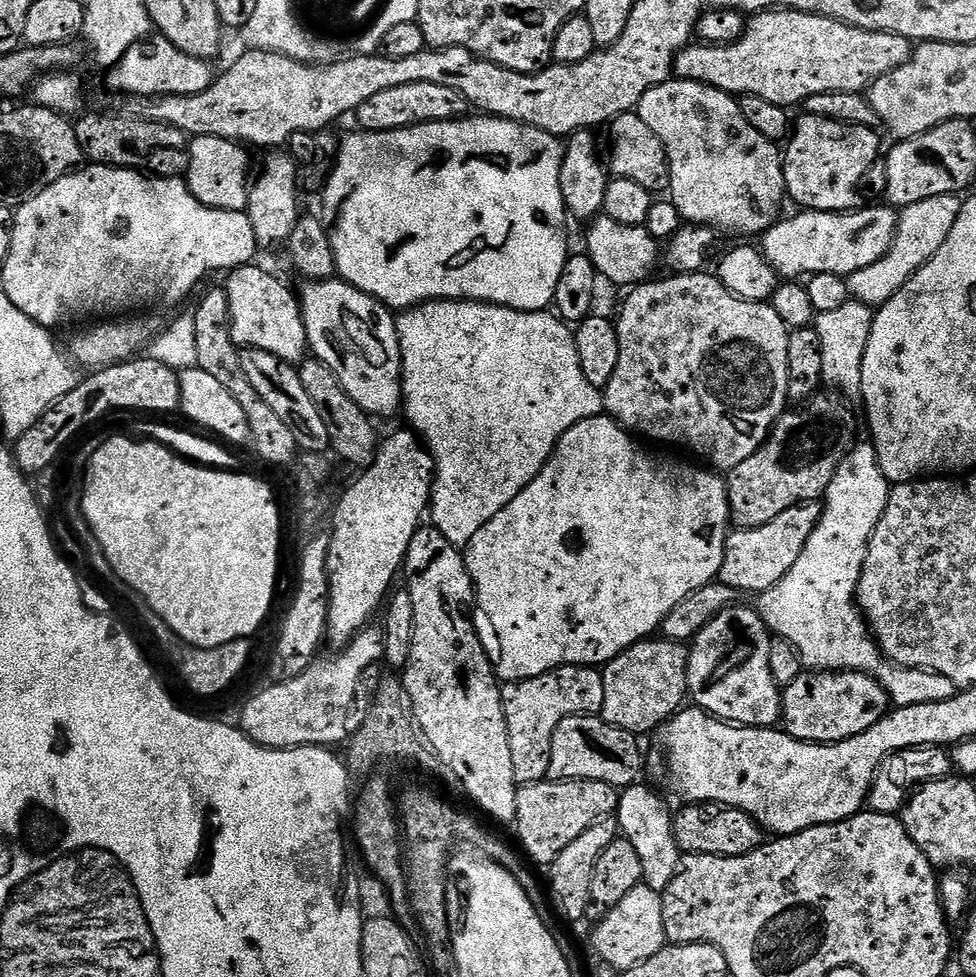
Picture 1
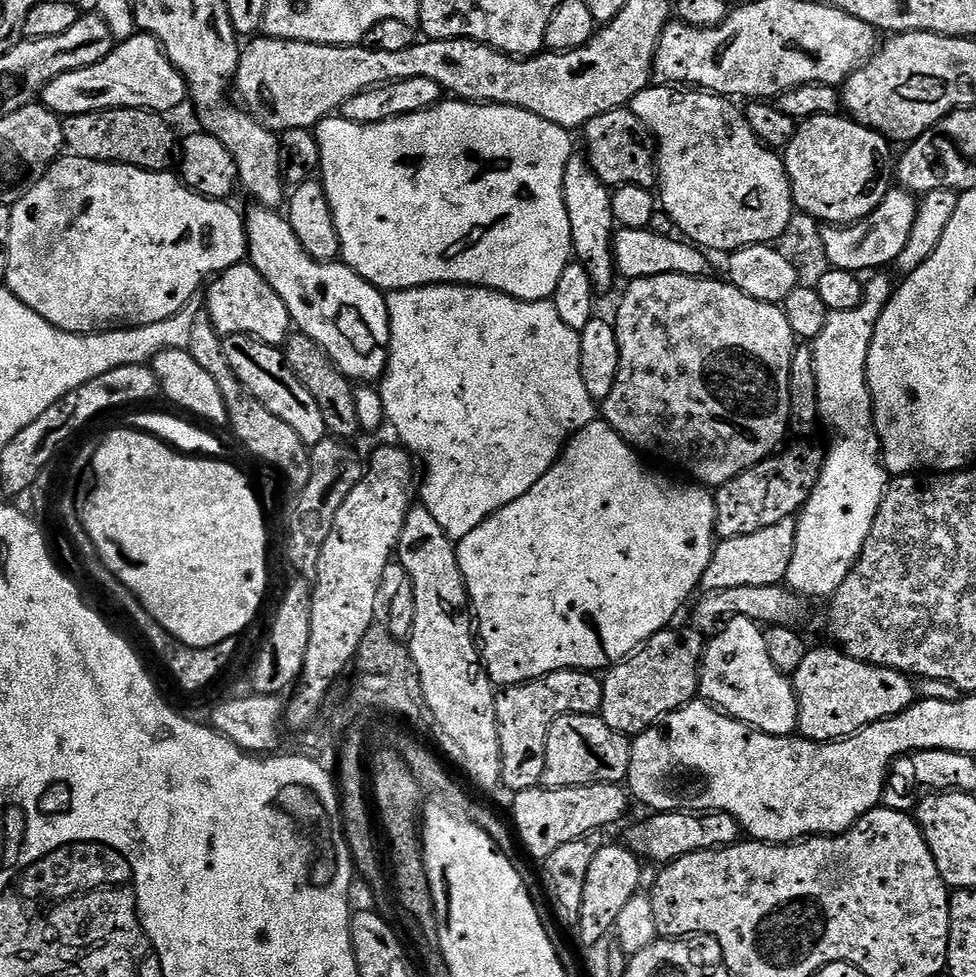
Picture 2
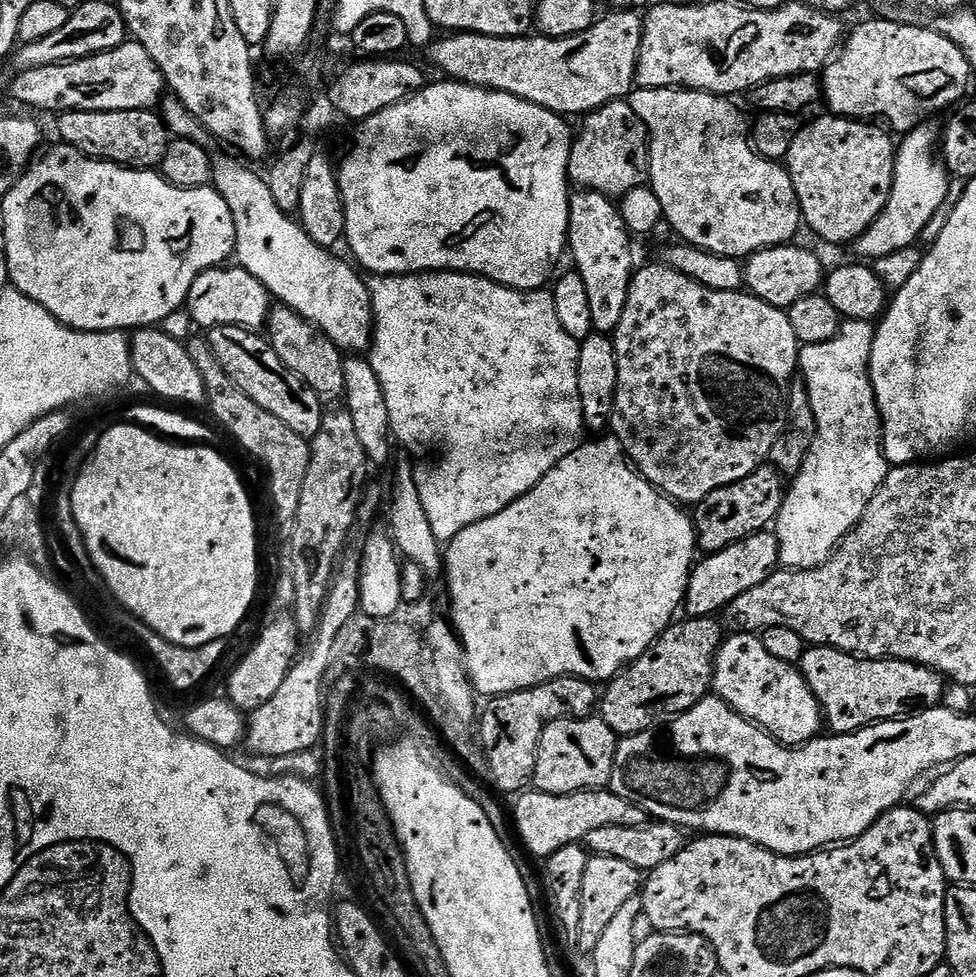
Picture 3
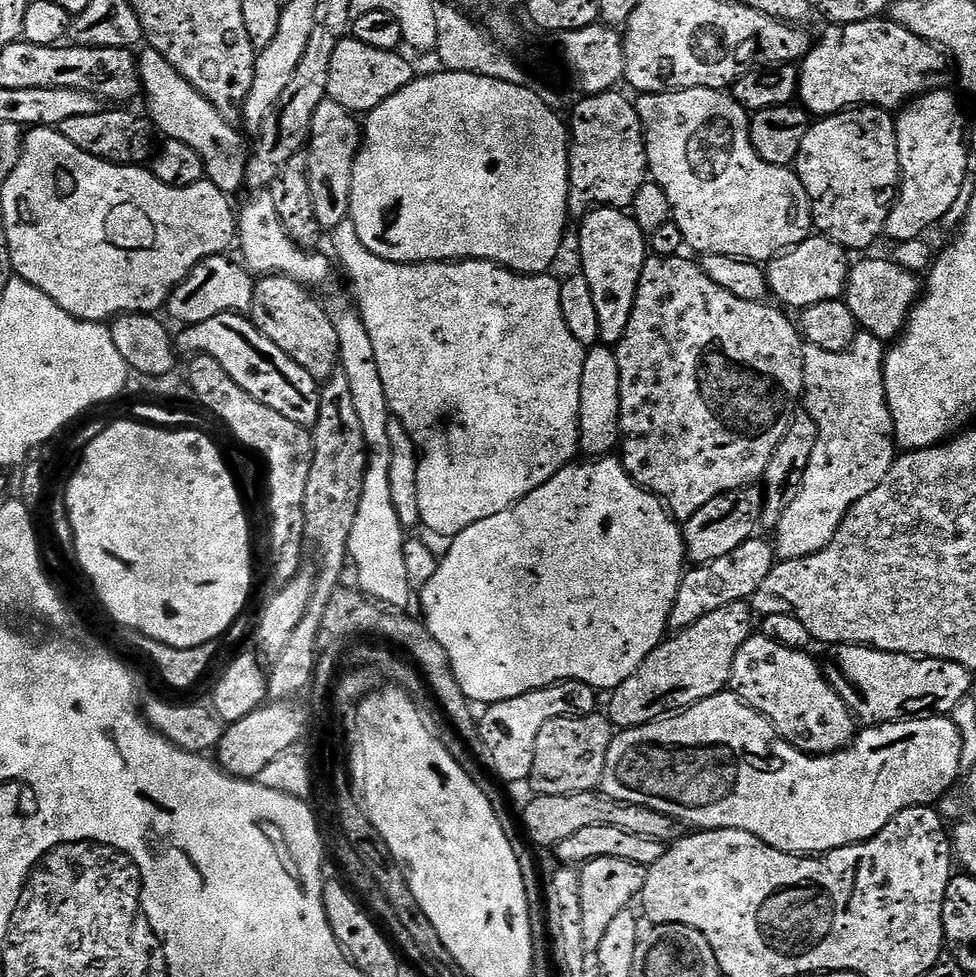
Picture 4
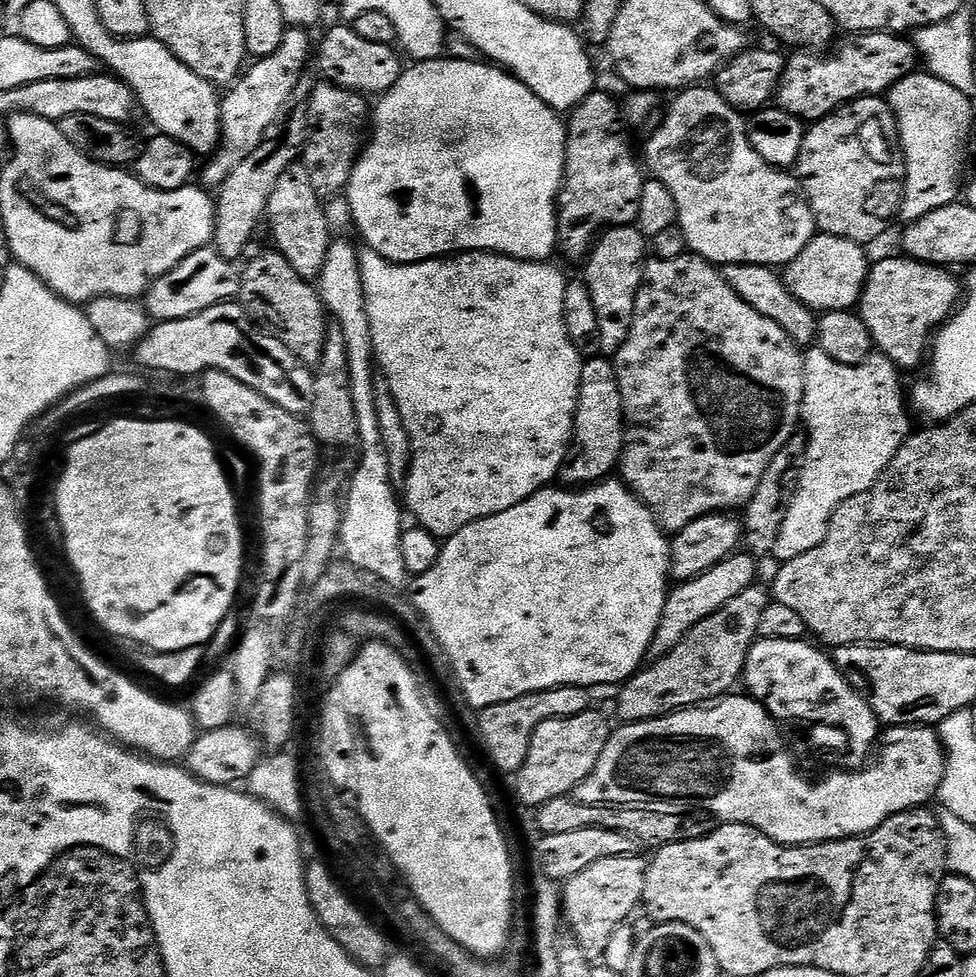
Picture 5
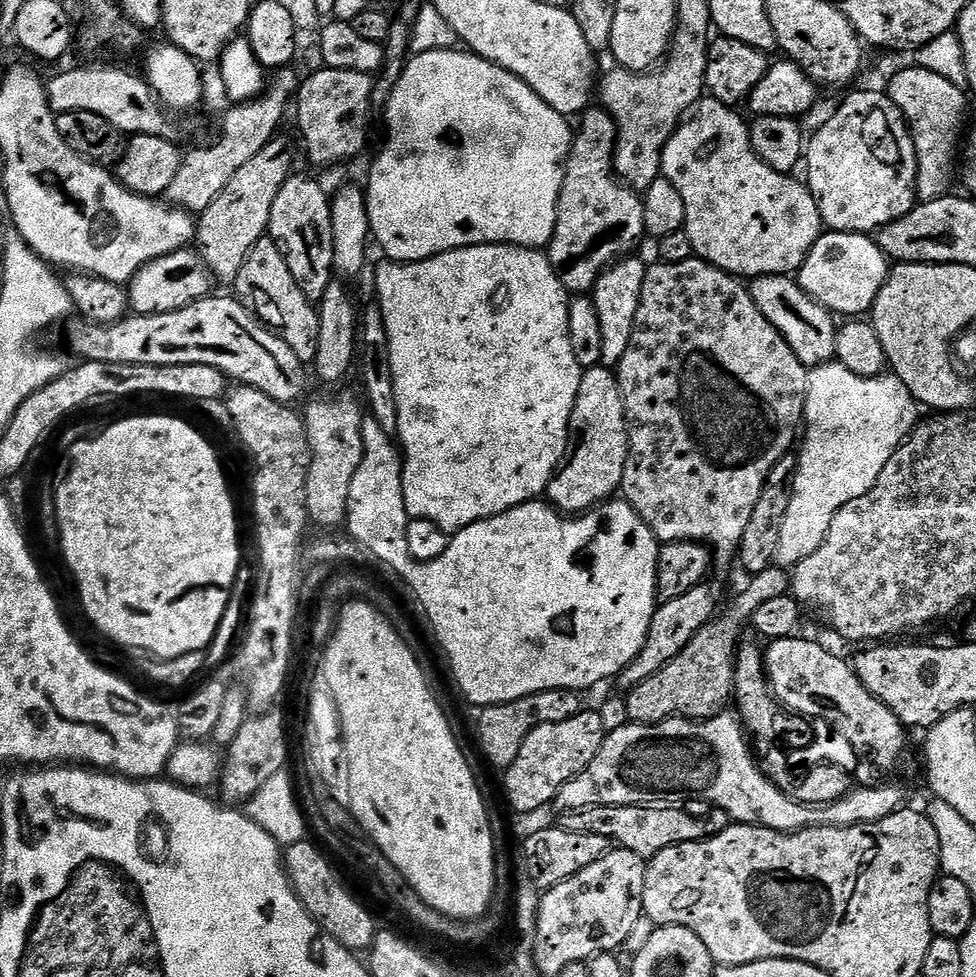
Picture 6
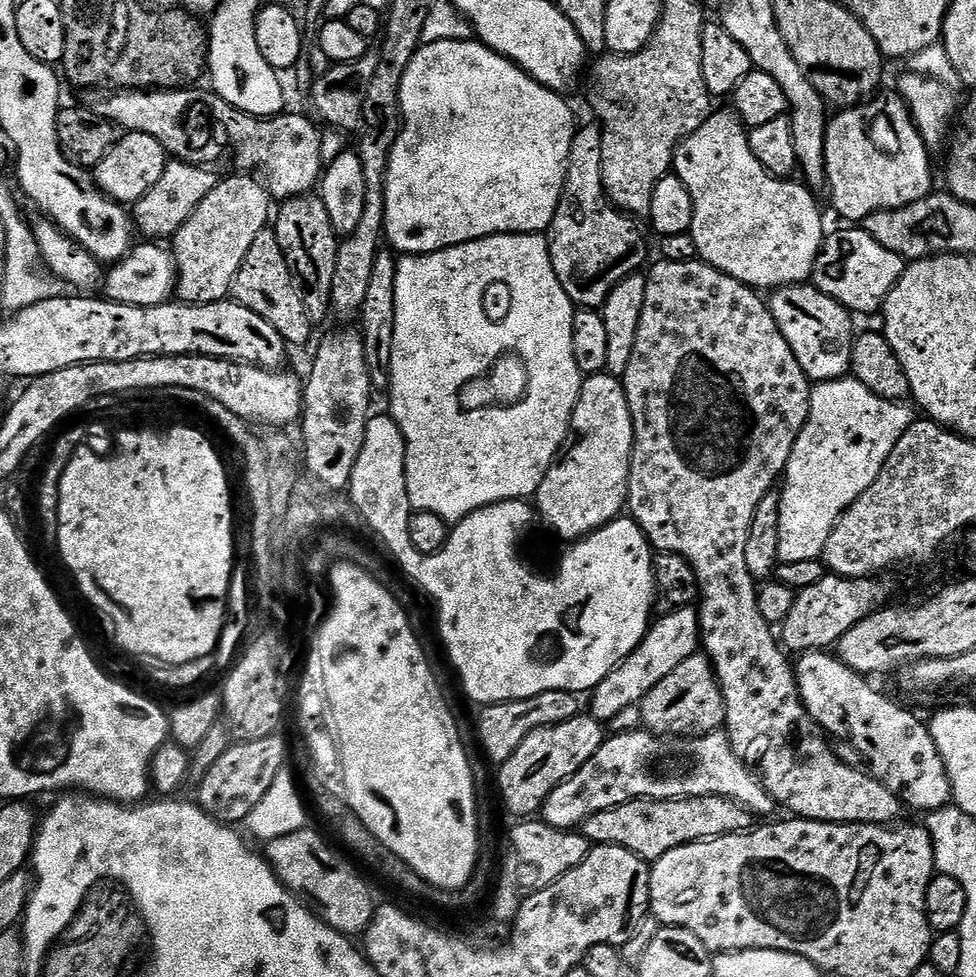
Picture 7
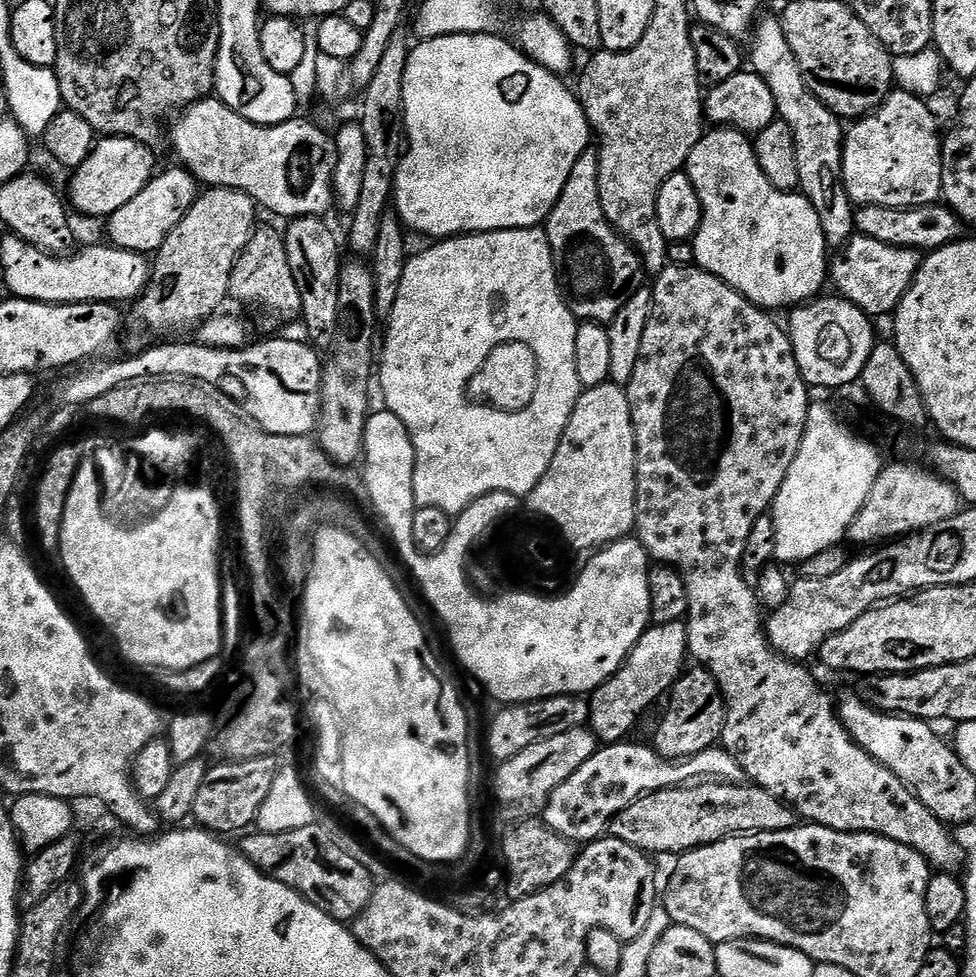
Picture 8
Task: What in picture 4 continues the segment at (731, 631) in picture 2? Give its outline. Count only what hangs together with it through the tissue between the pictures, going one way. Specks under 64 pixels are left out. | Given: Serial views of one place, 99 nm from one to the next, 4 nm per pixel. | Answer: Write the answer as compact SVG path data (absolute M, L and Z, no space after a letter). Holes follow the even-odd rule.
M753 634L734 658L730 688L743 704L749 704L755 712L765 716L776 728L776 733L799 752L839 752L852 743L858 724L824 677L817 657L815 660L808 654L798 648L778 646L778 642L770 642L770 638Z

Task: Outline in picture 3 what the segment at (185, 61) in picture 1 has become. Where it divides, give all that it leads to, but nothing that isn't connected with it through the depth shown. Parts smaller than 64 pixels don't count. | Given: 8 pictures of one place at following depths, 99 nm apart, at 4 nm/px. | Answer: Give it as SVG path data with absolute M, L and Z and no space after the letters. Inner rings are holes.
M125 42L114 50L99 52L86 58L38 66L25 72L17 71L15 75L16 81L12 84L13 98L20 104L29 104L40 112L53 114L82 110L152 110L166 96L162 70L158 70L154 58L146 54L146 46L135 42Z

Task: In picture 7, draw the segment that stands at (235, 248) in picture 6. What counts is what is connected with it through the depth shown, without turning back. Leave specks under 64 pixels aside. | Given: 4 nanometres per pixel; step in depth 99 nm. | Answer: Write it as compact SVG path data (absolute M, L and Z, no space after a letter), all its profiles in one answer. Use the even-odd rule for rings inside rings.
M235 174L221 179L202 198L200 205L190 214L190 218L181 228L176 231L174 237L174 255L176 257L176 291L175 295L185 304L213 304L219 300L225 299L231 293L232 283L246 258L250 254L250 246L254 246L254 238L262 234L262 230L269 227L270 214L268 211L274 205L273 197L270 195L267 187L260 184L255 175L252 174Z

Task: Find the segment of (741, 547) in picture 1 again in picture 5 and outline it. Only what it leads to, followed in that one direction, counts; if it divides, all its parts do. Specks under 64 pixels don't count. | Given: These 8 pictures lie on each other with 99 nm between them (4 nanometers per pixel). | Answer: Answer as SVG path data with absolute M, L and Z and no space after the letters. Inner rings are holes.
M751 554L740 555L729 556L724 563L706 570L706 574L702 574L694 580L677 583L669 591L664 613L658 622L658 630L652 639L652 648L655 651L658 650L657 653L663 654L669 652L671 648L677 648L684 641L685 636L695 630L698 622L710 618L710 614L722 610L722 606L726 606L726 602L730 602L730 598L738 598L738 594L742 594L742 590L751 588L757 583L757 557Z

